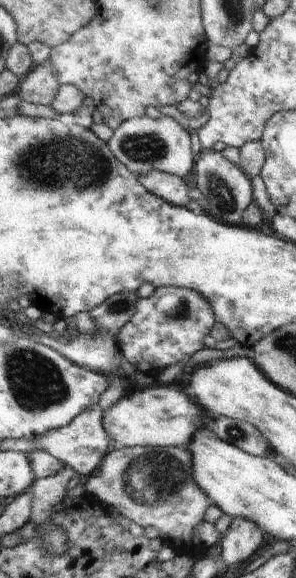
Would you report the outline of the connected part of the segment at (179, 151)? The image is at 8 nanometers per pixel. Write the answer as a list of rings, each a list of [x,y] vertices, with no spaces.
[[[146,115],[123,121],[114,129],[108,141],[109,149],[129,171],[136,177],[147,171],[163,171],[183,179],[194,169],[195,158],[191,149],[191,137],[185,129],[169,116],[163,115],[153,119]]]

